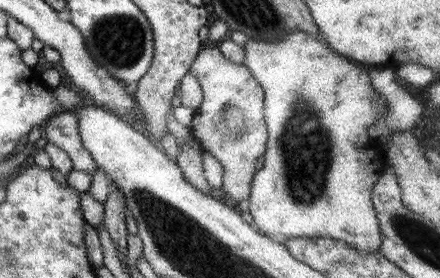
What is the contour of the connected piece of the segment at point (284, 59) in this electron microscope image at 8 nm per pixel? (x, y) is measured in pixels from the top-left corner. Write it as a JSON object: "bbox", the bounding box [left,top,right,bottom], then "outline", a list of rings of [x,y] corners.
{"bbox":[243,32,387,255],"outline":[[[294,32],[287,35],[283,40],[279,41],[245,41],[243,47],[244,61],[243,66],[255,78],[255,81],[263,90],[263,119],[266,128],[266,145],[263,152],[263,163],[260,170],[253,174],[249,192],[249,215],[253,219],[253,227],[259,233],[275,239],[285,238],[329,238],[337,239],[347,243],[351,249],[369,255],[376,253],[381,245],[381,234],[379,234],[379,222],[375,218],[375,210],[371,203],[371,191],[377,177],[379,177],[378,169],[383,165],[380,157],[379,148],[374,144],[373,140],[367,138],[367,129],[372,127],[377,116],[379,116],[379,108],[385,108],[387,111],[387,101],[381,98],[381,95],[369,85],[369,76],[366,74],[371,71],[369,66],[355,63],[341,55],[335,54],[325,42],[315,40],[311,35],[302,32]]]}

